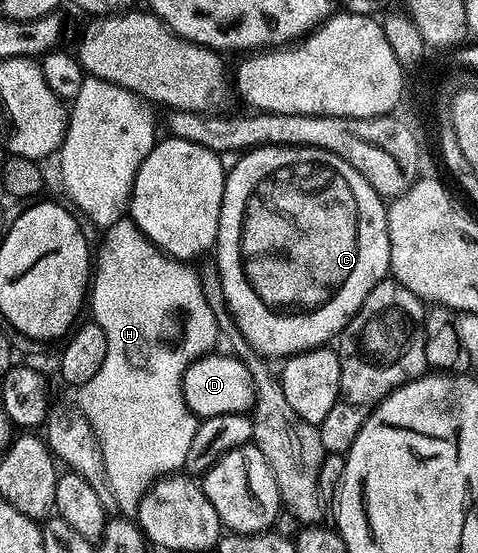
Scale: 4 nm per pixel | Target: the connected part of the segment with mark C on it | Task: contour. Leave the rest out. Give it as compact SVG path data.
M266 146L251 148L238 155L236 166L228 169L225 178L223 206L219 210L219 230L215 243L217 243L215 259L225 304L229 307L229 312L233 315L233 320L239 326L245 341L265 358L270 358L269 356L288 358L296 356L299 352L307 352L310 348L328 345L334 338L340 337L341 331L349 325L349 319L363 306L367 294L371 294L371 290L375 290L375 286L390 275L389 218L386 201L369 185L367 178L359 174L359 170L355 170L334 152L322 148Z

